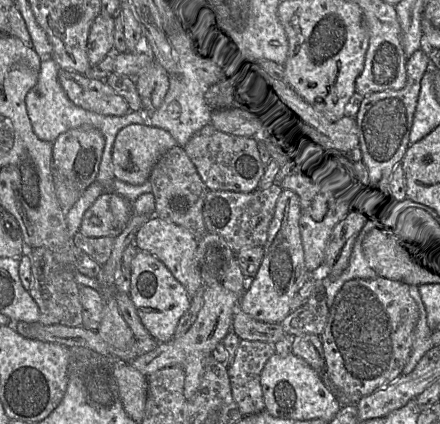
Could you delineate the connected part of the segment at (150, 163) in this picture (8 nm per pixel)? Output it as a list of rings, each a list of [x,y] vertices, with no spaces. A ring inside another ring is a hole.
[[[130,124],[116,135],[112,148],[113,172],[116,179],[131,185],[141,185],[149,180],[153,167],[166,151],[176,146],[172,135],[153,125]]]

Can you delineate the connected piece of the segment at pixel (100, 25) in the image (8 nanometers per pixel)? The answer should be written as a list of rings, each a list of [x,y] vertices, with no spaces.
[[[102,15],[94,19],[87,40],[87,56],[91,66],[114,50],[114,17]]]

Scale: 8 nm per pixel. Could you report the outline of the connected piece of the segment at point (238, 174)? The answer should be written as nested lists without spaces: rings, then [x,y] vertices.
[[[207,124],[194,134],[183,147],[195,165],[201,179],[210,190],[251,192],[257,189],[265,165],[262,162],[258,145],[252,136],[236,136]]]

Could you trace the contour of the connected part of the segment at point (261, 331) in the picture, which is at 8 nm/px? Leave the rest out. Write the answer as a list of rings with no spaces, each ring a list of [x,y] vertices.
[[[238,307],[233,315],[232,330],[238,335],[240,340],[245,339],[270,343],[276,343],[288,335],[282,329],[280,323],[258,321]]]

